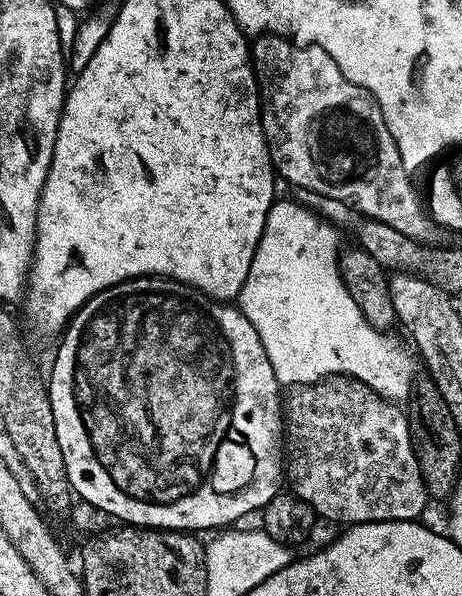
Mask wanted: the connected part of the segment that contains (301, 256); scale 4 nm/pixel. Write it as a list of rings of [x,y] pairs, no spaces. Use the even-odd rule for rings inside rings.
[[[281,198],[273,203],[270,213],[266,217],[266,225],[262,237],[258,241],[258,249],[254,253],[254,261],[250,265],[250,273],[246,277],[246,285],[242,285],[238,296],[238,306],[240,311],[250,321],[250,325],[254,325],[254,329],[258,333],[258,337],[262,341],[262,349],[266,349],[266,357],[270,361],[270,365],[276,374],[276,380],[282,385],[299,385],[302,383],[318,383],[322,379],[330,379],[333,377],[347,377],[349,379],[357,379],[362,381],[370,389],[374,389],[384,399],[393,401],[404,401],[413,394],[414,380],[416,375],[416,363],[418,367],[418,359],[415,354],[408,352],[408,347],[396,335],[387,335],[384,331],[379,331],[375,327],[373,320],[369,316],[364,315],[362,309],[354,303],[354,298],[350,297],[347,292],[346,285],[340,276],[340,269],[337,263],[338,248],[336,249],[336,231],[324,219],[319,219],[305,204],[299,201],[291,201]]]

